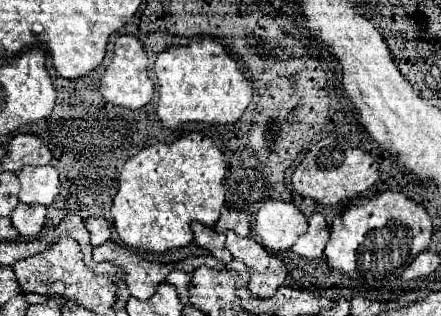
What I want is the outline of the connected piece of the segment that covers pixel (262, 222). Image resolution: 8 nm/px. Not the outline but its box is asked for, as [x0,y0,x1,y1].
[249,202,307,252]

